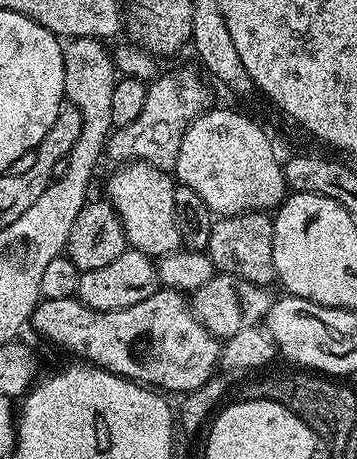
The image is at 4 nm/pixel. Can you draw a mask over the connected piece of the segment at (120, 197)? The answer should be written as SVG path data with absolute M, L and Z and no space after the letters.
M131 161L117 166L118 169L110 177L106 185L105 196L111 207L117 211L118 217L124 227L124 235L129 248L139 249L151 259L163 257L165 253L177 253L182 245L182 236L178 230L178 218L174 216L176 211L176 199L174 198L175 178L165 169L157 169L143 161Z

